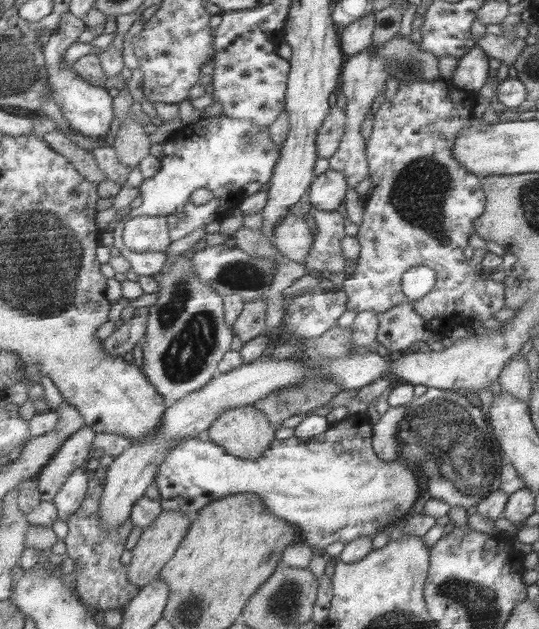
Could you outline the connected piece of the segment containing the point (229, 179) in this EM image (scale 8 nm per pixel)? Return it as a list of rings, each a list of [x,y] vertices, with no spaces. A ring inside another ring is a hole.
[[[232,116],[202,117],[199,122],[190,126],[188,131],[190,135],[182,142],[168,139],[166,143],[163,143],[164,147],[159,156],[161,168],[153,177],[147,178],[141,186],[143,204],[128,214],[128,218],[132,219],[137,216],[157,217],[160,215],[168,218],[167,227],[172,241],[180,240],[198,228],[205,229],[206,225],[213,220],[221,220],[233,209],[232,201],[235,194],[249,182],[256,181],[262,185],[270,182],[276,161],[282,151],[282,145],[284,145],[284,142],[278,145],[272,142],[269,128],[261,128],[255,126],[250,120],[234,119]],[[198,188],[212,190],[214,198],[206,204],[196,206],[190,201],[190,194]],[[180,212],[186,214],[182,219],[178,217]]]

